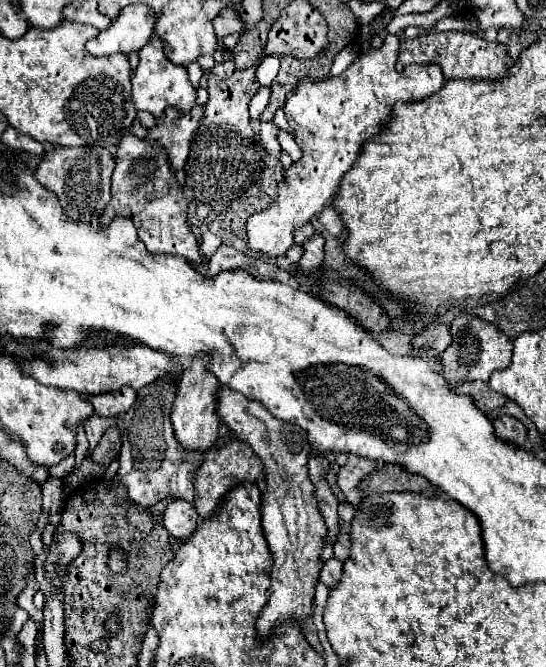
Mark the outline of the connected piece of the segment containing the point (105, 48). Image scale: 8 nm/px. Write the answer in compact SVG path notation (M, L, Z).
M127 5L111 25L97 37L87 41L87 51L91 55L113 55L141 49L153 35L155 13L145 5Z

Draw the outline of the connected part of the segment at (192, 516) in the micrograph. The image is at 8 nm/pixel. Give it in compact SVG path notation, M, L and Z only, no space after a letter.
M173 501L165 509L163 523L175 539L187 541L197 529L197 511L189 501Z

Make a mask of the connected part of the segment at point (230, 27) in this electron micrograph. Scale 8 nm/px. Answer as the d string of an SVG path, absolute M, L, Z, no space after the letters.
M225 7L221 15L213 21L213 27L215 27L215 35L220 39L227 33L233 33L233 35L245 33L245 23L241 15L235 11L235 7Z

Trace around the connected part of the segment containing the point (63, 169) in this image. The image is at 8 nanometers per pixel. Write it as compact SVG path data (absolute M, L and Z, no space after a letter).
M55 145L53 149L45 151L43 161L37 167L37 179L51 189L65 213L75 221L89 221L93 213L101 213L101 209L109 201L111 193L111 175L115 169L115 157L97 145L79 145L79 147L61 147Z

